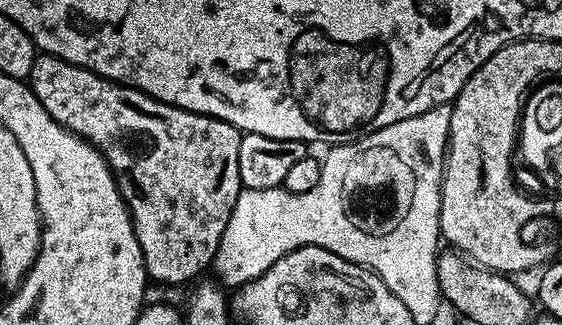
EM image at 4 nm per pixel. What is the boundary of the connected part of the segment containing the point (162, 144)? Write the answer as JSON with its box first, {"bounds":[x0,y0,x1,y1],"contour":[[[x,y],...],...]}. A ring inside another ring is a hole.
{"bounds":[29,52,241,287],"contour":[[[40,52],[36,56],[29,76],[29,84],[32,91],[37,95],[37,99],[41,99],[41,107],[45,107],[45,111],[49,111],[49,115],[53,115],[53,119],[57,119],[57,123],[61,123],[66,129],[73,131],[79,137],[85,138],[93,148],[99,149],[103,158],[107,160],[107,166],[110,167],[111,173],[115,177],[119,193],[123,196],[123,202],[127,205],[127,210],[131,212],[131,222],[135,228],[137,239],[141,243],[143,265],[147,269],[148,278],[164,287],[183,287],[186,281],[192,280],[191,282],[194,282],[200,276],[198,273],[206,265],[208,268],[214,262],[219,240],[229,223],[229,215],[233,211],[241,192],[239,172],[237,171],[237,147],[241,136],[240,130],[221,119],[208,117],[206,113],[190,113],[187,109],[178,109],[176,105],[161,103],[139,89],[130,89],[128,85],[119,85],[115,81],[105,81],[93,71],[83,69],[79,65],[71,65],[51,53]]]}

